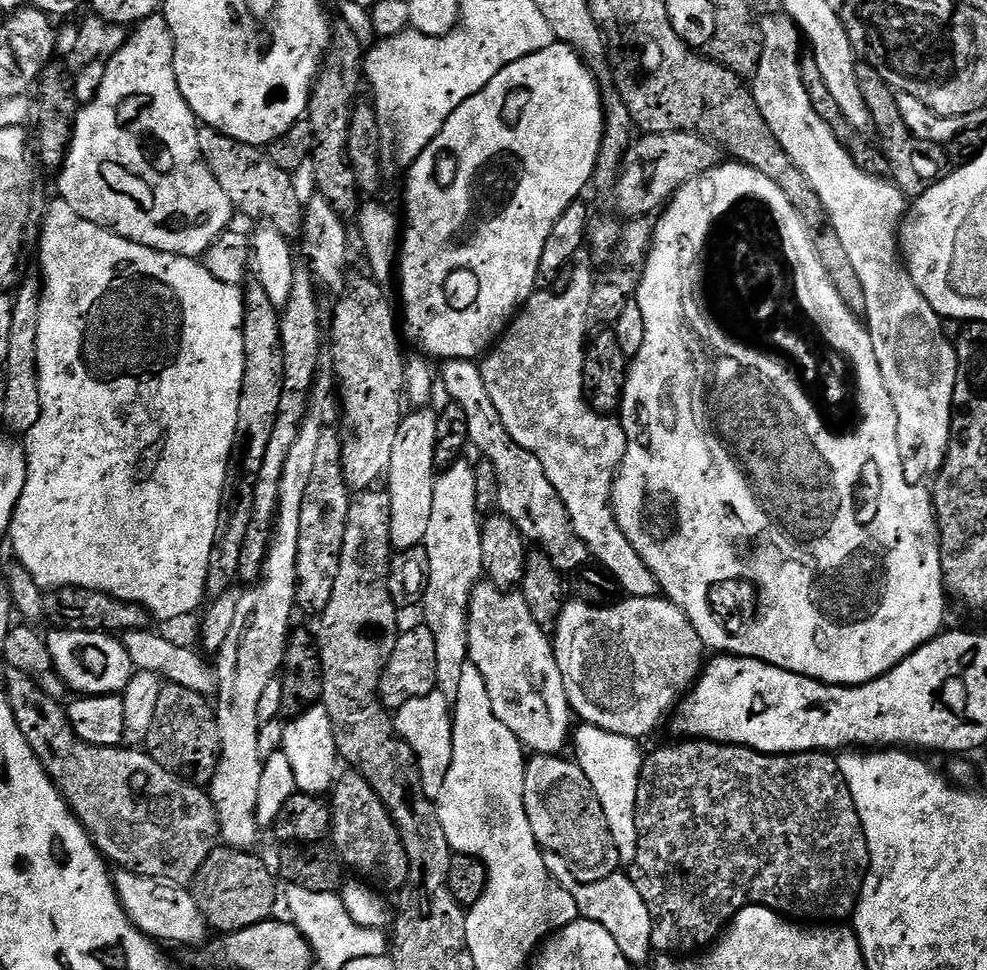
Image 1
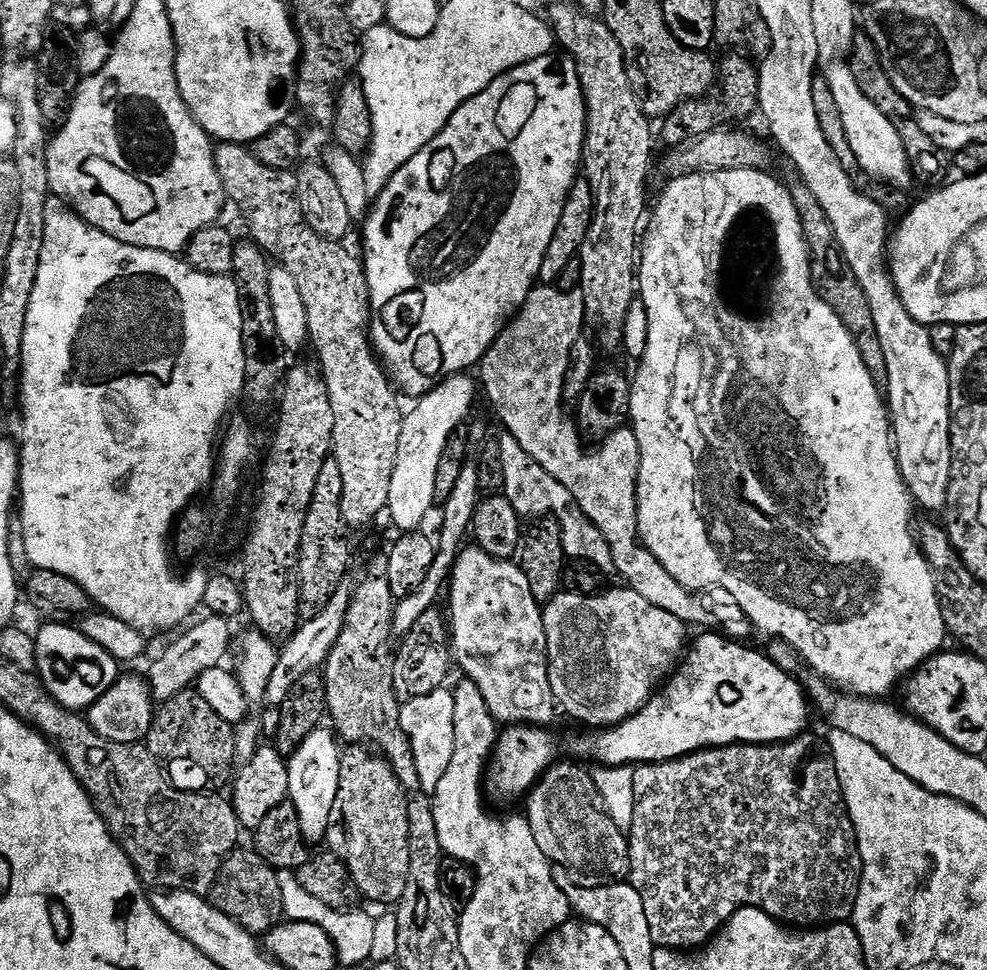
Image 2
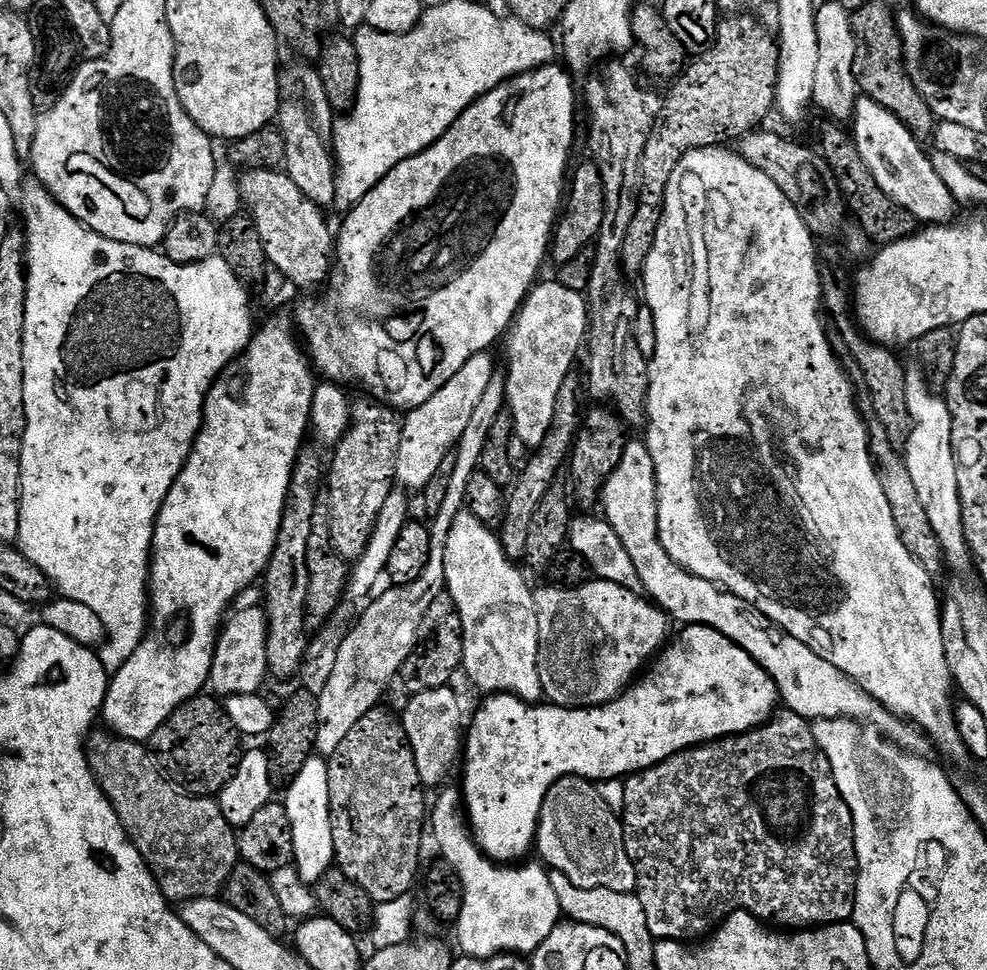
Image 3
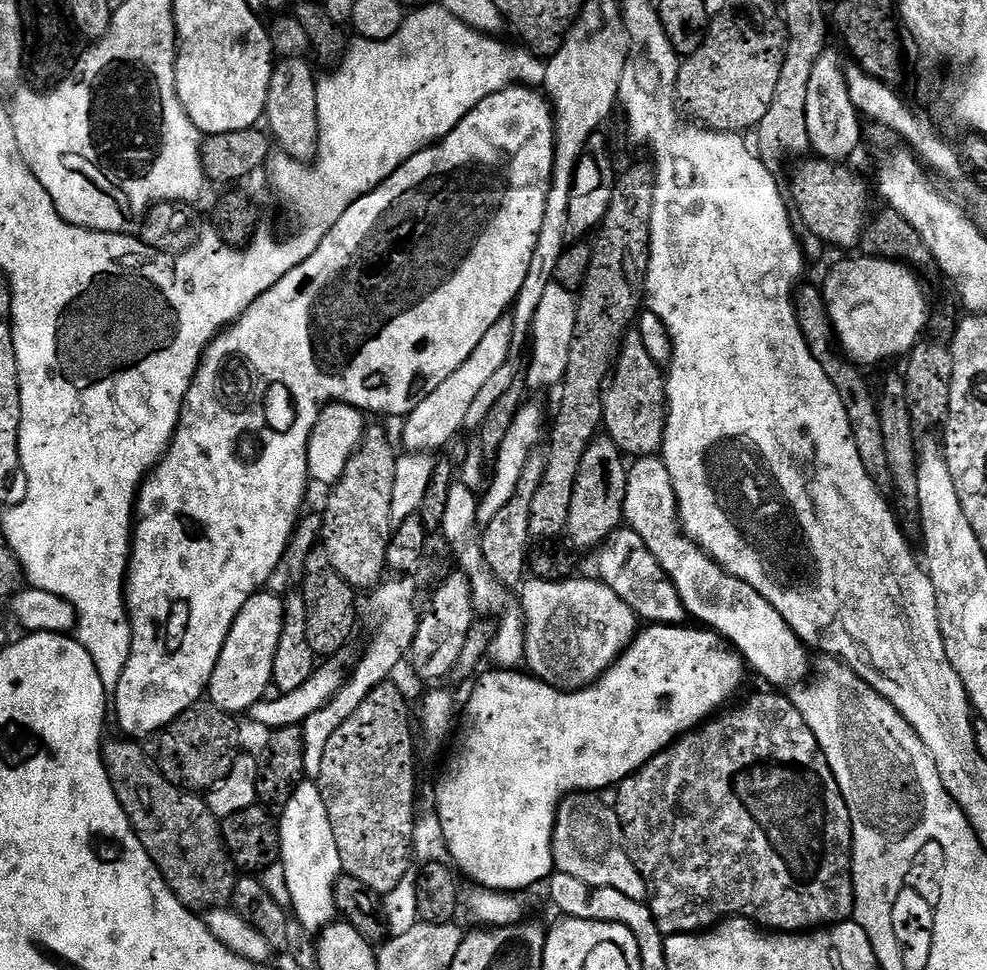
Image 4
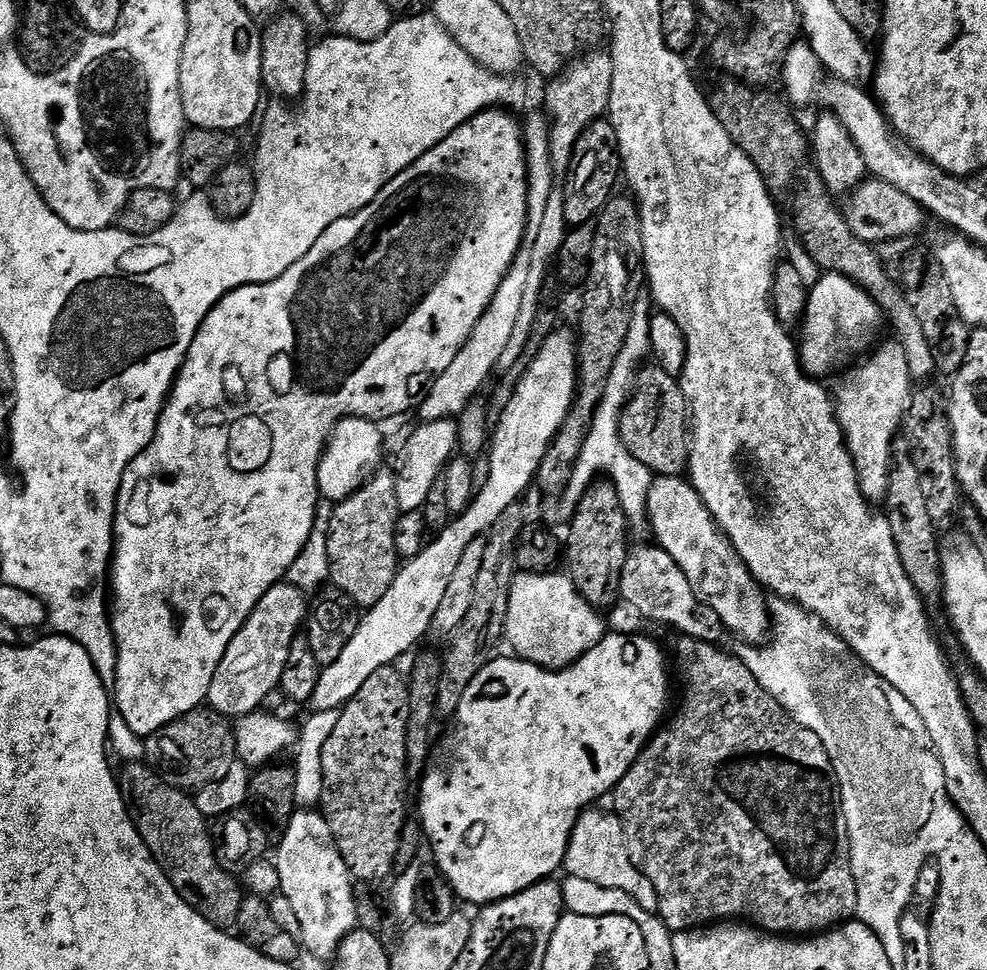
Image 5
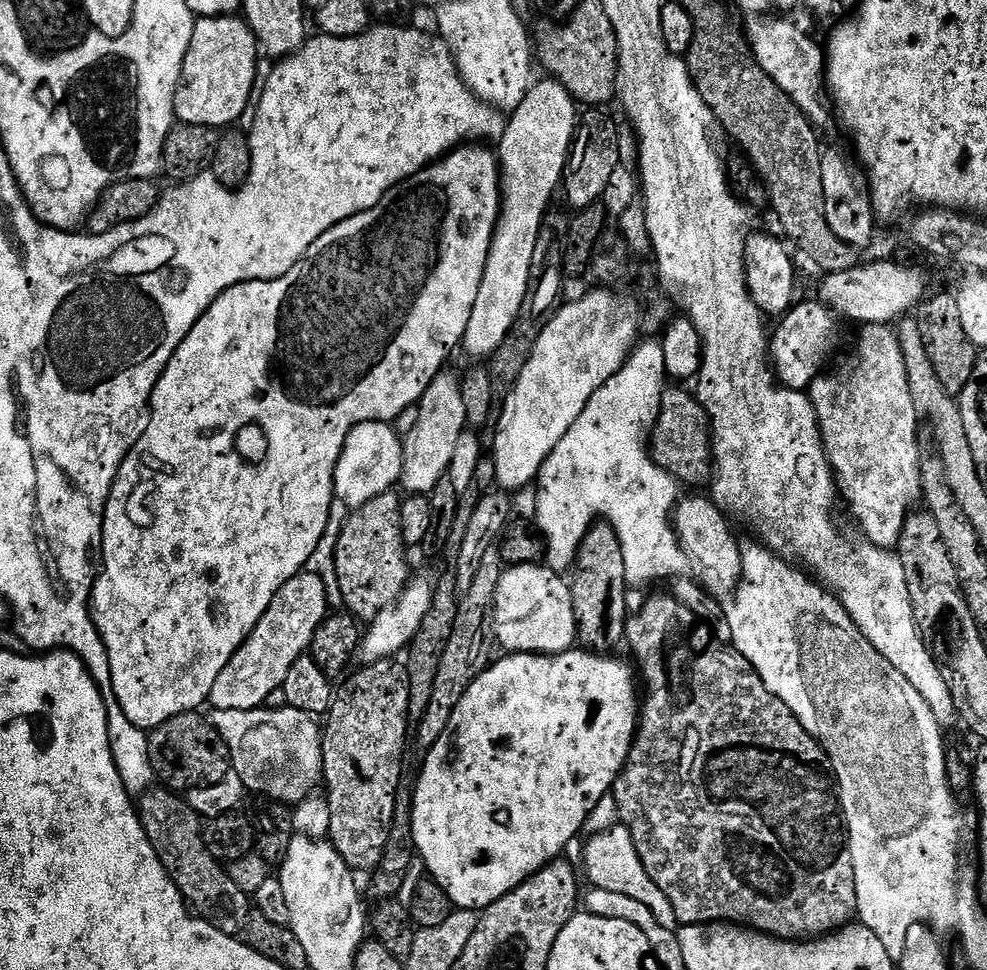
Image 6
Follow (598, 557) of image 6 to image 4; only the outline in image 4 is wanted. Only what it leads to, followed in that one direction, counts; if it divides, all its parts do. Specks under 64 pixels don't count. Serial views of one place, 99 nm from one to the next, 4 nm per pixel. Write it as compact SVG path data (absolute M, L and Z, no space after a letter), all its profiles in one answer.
M593 440L582 458L582 466L578 466L578 482L574 482L574 498L570 498L570 518L566 536L567 539L572 539L570 544L573 549L599 549L604 539L625 523L624 499L628 485L628 470L625 455L613 440Z

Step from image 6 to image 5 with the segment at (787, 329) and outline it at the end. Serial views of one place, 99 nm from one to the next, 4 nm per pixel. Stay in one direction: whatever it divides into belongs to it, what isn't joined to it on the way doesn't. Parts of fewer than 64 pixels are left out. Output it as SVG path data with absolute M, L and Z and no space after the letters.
M823 273L818 284L809 291L802 327L799 329L800 365L813 378L835 377L843 373L877 343L880 320L882 324L880 307L866 289L842 274Z

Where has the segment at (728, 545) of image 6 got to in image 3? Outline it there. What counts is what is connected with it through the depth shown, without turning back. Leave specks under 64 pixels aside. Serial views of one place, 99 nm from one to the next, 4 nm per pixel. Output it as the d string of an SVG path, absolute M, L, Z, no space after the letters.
M629 439L624 445L622 460L618 462L618 470L610 474L604 481L602 493L602 508L604 504L603 519L607 520L610 526L614 526L614 534L622 538L622 546L626 546L626 554L630 554L630 562L634 562L634 570L638 570L640 585L647 597L652 600L661 612L667 614L673 621L681 620L681 625L705 624L733 640L750 658L757 660L770 674L770 678L776 683L776 690L783 707L789 712L798 714L803 720L815 722L817 720L859 720L876 729L880 735L885 736L893 744L918 756L927 757L930 751L929 738L915 724L909 723L902 717L896 716L890 710L884 708L882 702L876 701L873 697L850 679L838 667L832 666L825 658L820 657L810 650L809 646L803 645L797 638L792 637L788 632L783 632L775 622L768 620L752 604L736 597L733 593L711 584L706 578L698 578L687 572L662 546L658 538L658 498L656 497L656 475L654 474L654 458L650 458L650 450L643 439Z

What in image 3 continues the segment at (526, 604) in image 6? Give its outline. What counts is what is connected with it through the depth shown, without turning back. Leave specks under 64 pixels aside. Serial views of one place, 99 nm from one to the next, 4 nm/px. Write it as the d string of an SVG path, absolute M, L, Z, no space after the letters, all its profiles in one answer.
M599 578L589 579L588 583L579 588L547 587L537 587L534 592L540 643L538 674L544 687L544 696L558 706L597 708L600 704L609 704L618 699L669 639L669 617L640 592L631 592L629 588Z

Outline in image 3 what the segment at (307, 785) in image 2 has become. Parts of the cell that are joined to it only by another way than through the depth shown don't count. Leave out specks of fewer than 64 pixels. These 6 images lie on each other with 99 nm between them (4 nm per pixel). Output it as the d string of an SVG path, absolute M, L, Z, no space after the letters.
M314 754L298 770L298 774L287 785L288 797L282 800L288 812L290 826L294 834L294 867L298 875L309 886L315 886L334 866L334 834L332 833L332 815L330 814L330 782L328 781L328 761Z

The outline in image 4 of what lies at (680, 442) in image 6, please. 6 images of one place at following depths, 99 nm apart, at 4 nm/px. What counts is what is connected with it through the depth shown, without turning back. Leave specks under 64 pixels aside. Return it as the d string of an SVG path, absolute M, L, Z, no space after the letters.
M629 331L620 347L620 357L604 390L603 431L628 458L655 456L664 446L664 427L668 417L666 376L661 365L646 354L639 331Z

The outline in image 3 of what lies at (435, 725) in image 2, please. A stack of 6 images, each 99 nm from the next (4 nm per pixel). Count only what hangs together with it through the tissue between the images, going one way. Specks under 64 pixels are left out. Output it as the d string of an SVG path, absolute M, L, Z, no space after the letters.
M455 687L435 688L415 693L412 701L404 708L402 723L408 744L414 754L414 766L418 766L418 778L422 778L425 789L435 789L443 785L452 767L457 767L462 756L462 737L466 732L466 712L460 709Z

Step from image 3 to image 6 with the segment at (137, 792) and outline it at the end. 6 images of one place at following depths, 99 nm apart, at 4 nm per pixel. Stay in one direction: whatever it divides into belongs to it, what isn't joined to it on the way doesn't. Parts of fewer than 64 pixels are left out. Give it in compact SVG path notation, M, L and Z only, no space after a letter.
M164 786L153 787L139 797L138 811L162 866L180 888L191 911L226 935L239 937L248 927L250 897L234 882L231 871L210 854L204 841L202 817L189 806L183 795Z

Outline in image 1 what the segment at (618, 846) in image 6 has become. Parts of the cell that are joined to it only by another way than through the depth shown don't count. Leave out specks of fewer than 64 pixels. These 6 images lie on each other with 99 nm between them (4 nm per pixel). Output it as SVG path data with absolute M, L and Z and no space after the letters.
M533 755L524 770L524 801L530 830L544 852L553 852L568 863L568 869L581 884L594 884L608 876L617 875L622 861L618 846L606 826L602 802L590 786L590 778L581 770L575 759L563 760L563 755Z

